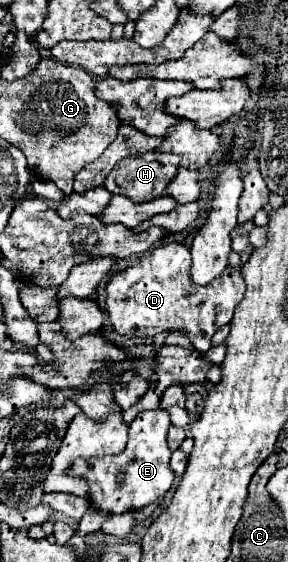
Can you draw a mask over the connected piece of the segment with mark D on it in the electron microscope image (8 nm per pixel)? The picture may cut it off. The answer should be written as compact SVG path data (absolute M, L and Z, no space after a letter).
M164 244L134 262L134 266L108 280L106 310L116 332L126 336L152 338L164 330L184 330L190 334L198 352L210 348L212 334L232 320L234 308L244 298L244 278L238 270L228 268L208 286L198 286L190 278L190 256L184 244Z

